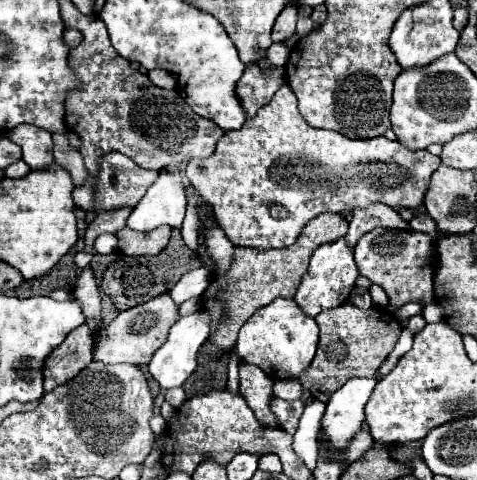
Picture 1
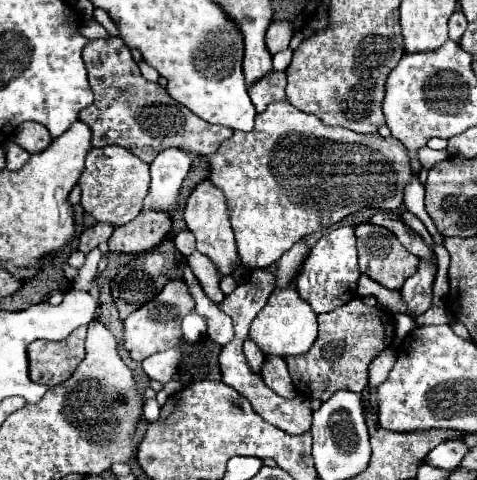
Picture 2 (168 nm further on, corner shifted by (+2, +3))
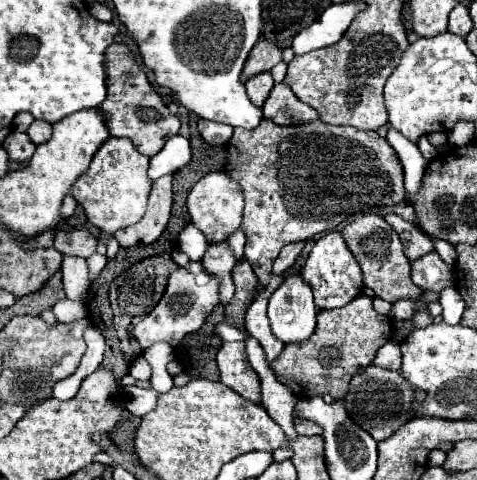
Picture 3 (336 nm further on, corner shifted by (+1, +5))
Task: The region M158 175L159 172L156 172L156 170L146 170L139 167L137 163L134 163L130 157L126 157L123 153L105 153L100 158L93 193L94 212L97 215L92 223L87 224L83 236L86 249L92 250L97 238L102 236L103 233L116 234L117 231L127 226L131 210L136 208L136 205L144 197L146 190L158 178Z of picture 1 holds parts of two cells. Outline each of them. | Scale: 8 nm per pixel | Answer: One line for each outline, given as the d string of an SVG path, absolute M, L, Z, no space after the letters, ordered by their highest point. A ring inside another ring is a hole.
M105 153L99 160L99 171L94 184L94 212L99 214L123 208L134 210L144 197L146 190L156 181L158 175L159 172L156 170L146 170L139 167L137 163L134 163L130 157L126 157L123 153Z
M123 208L97 214L94 221L87 224L83 236L86 249L92 250L97 238L102 236L103 233L116 234L117 231L126 227L130 213L130 208Z

